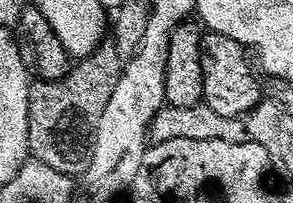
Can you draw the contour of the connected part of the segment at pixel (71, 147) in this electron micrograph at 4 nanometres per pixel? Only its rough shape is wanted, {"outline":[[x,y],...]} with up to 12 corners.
{"outline":[[113,43],[31,83],[35,161],[88,170],[123,65]]}

